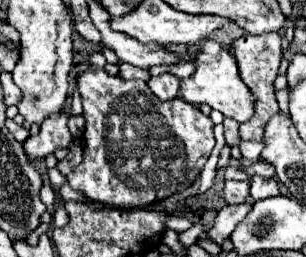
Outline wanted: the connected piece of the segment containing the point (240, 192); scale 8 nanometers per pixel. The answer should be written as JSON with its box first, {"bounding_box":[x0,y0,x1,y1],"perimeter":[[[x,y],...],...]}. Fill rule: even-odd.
{"bounding_box":[224,180,248,204],"perimeter":[[[226,180],[224,186],[224,198],[226,204],[242,204],[248,200],[248,182],[234,182],[234,180]]]}

